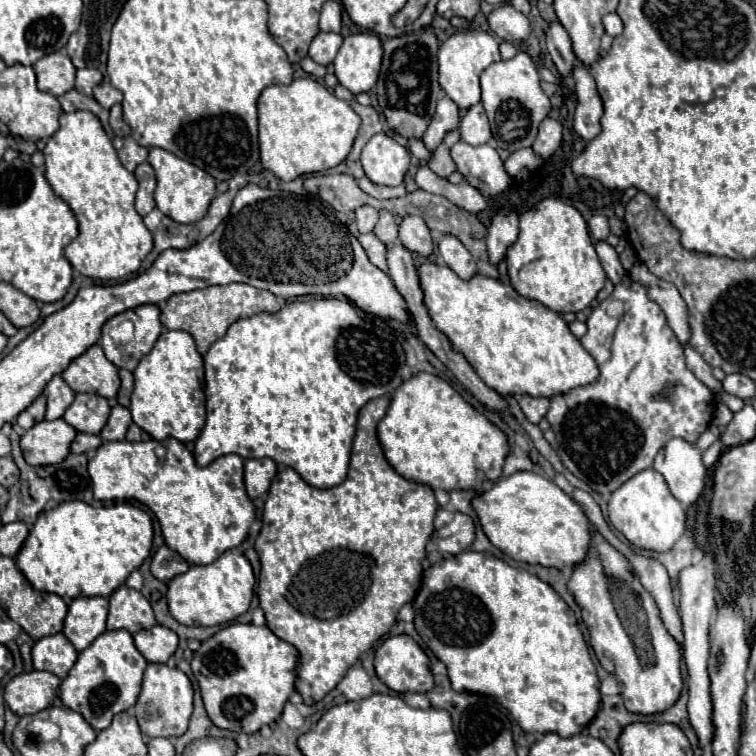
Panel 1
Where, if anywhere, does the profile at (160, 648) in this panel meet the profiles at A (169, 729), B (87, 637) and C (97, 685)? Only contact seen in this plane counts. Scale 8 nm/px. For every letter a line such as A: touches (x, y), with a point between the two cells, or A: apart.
A: touches (158, 663)
B: apart
C: touches (138, 649)

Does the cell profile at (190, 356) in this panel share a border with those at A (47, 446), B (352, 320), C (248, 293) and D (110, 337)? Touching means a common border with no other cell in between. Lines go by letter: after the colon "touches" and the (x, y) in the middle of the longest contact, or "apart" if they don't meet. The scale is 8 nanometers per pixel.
A: apart
B: touches (205, 398)
C: touches (190, 334)
D: touches (149, 352)

